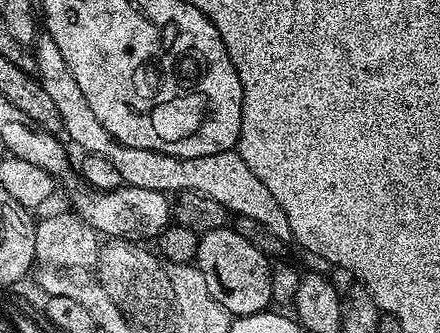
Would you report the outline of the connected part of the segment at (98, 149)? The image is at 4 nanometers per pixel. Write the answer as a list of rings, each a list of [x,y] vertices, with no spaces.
[[[49,31],[38,32],[33,48],[37,65],[36,76],[43,89],[50,94],[51,101],[55,101],[55,105],[58,106],[64,134],[67,133],[68,137],[83,149],[84,154],[106,157],[107,161],[118,170],[126,186],[152,189],[168,195],[182,191],[205,193],[215,201],[219,201],[230,214],[242,213],[245,218],[257,221],[275,238],[288,242],[293,239],[287,213],[235,149],[202,157],[181,158],[178,155],[159,153],[157,150],[125,146],[113,139],[95,117],[87,97],[76,84],[75,77],[72,76],[71,69],[68,69],[67,61],[59,50],[59,45],[55,44],[55,39],[51,37]]]

